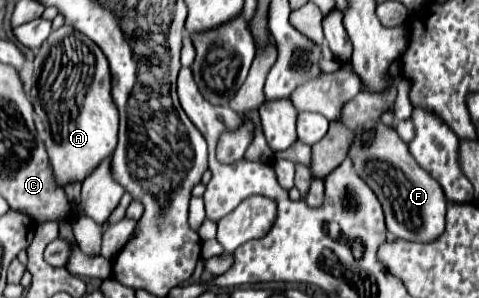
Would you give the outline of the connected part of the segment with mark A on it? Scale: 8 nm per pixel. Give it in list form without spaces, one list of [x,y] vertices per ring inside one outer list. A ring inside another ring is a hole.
[[[62,26],[54,30],[50,38],[46,38],[46,42],[38,48],[34,58],[30,100],[34,104],[36,114],[42,118],[46,132],[50,134],[50,138],[46,140],[46,148],[60,186],[66,186],[74,180],[84,180],[90,170],[94,170],[104,158],[114,152],[114,146],[118,142],[118,108],[112,100],[110,66],[104,52],[82,32],[70,26]]]

